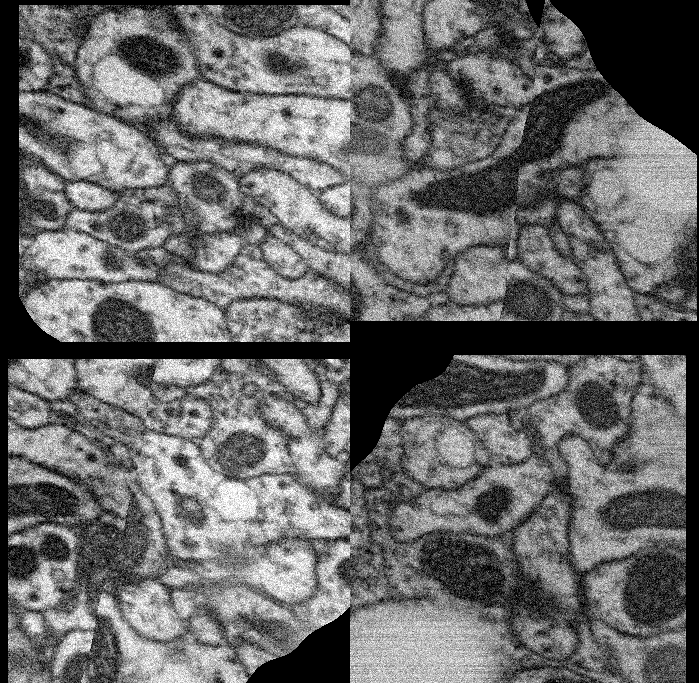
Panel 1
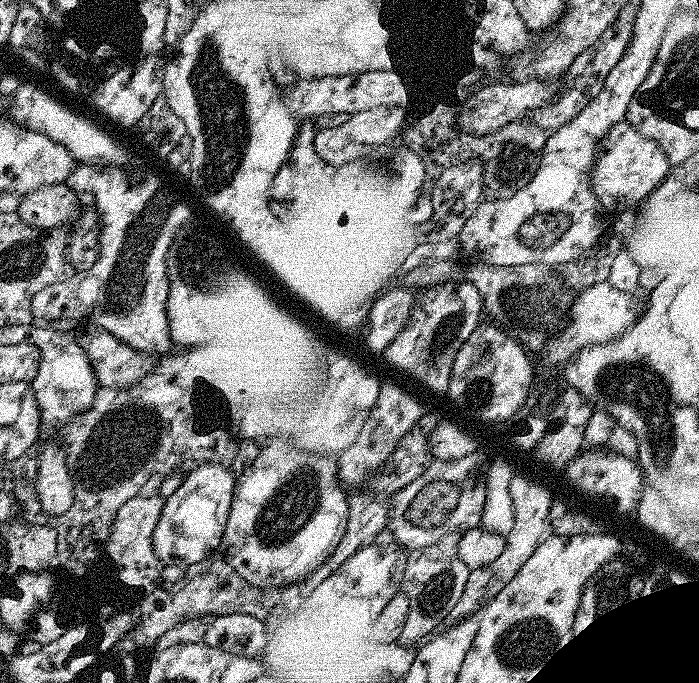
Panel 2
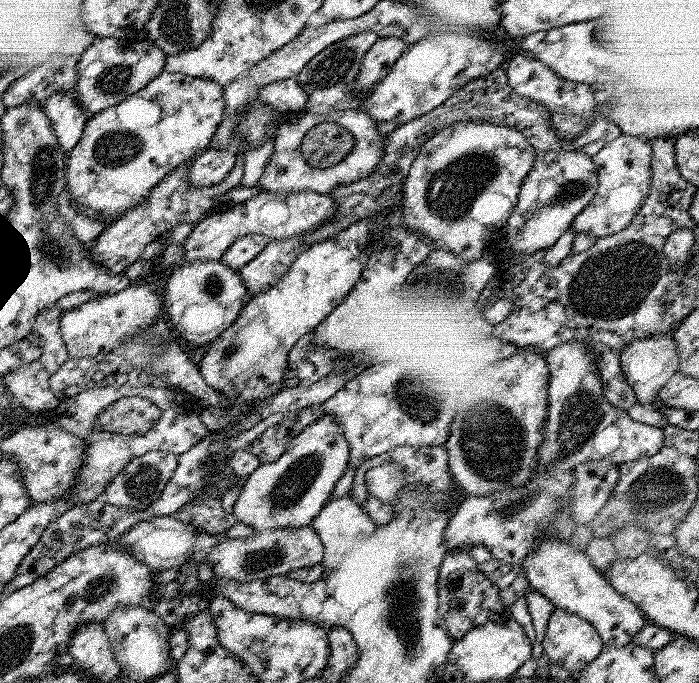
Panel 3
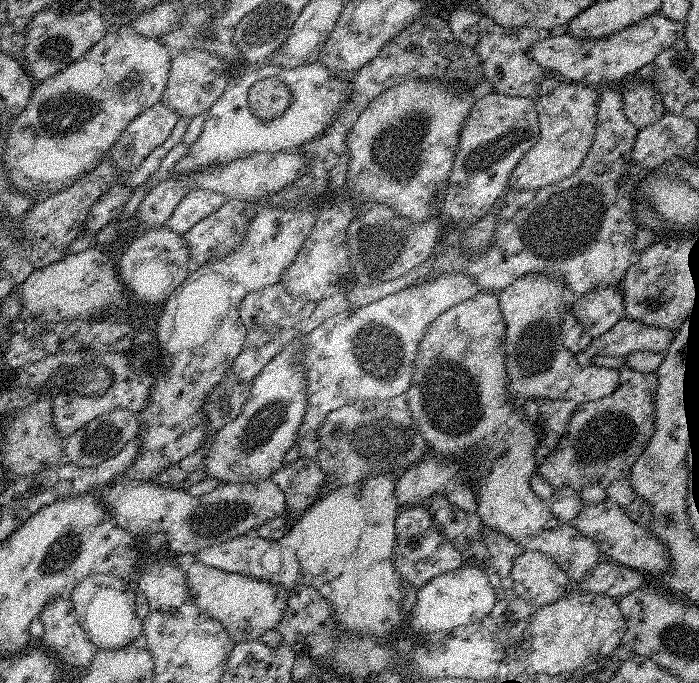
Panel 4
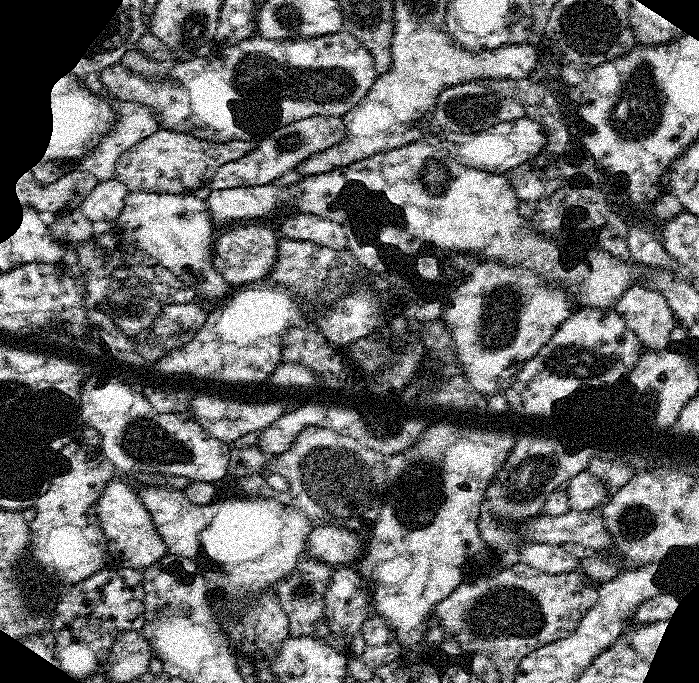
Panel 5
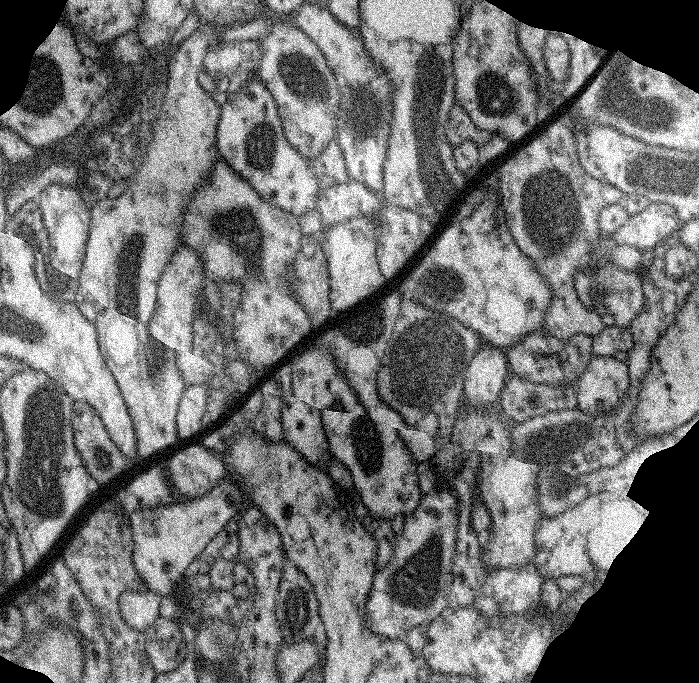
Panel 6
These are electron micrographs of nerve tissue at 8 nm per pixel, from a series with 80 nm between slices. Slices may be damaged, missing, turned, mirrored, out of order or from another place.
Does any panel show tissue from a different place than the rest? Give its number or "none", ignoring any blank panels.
none

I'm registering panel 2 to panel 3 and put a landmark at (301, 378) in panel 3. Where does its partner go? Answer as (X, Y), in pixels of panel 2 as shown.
(371, 317)

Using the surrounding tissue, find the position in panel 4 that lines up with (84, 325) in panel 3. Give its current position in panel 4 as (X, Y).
(34, 290)

